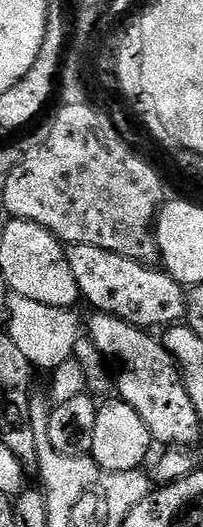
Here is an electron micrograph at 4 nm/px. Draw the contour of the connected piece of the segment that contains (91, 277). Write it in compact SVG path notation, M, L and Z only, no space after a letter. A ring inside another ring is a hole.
M72 245L67 254L81 299L89 302L94 312L114 315L142 329L168 329L184 320L187 291L168 271L119 257L119 253L95 249L95 245Z

